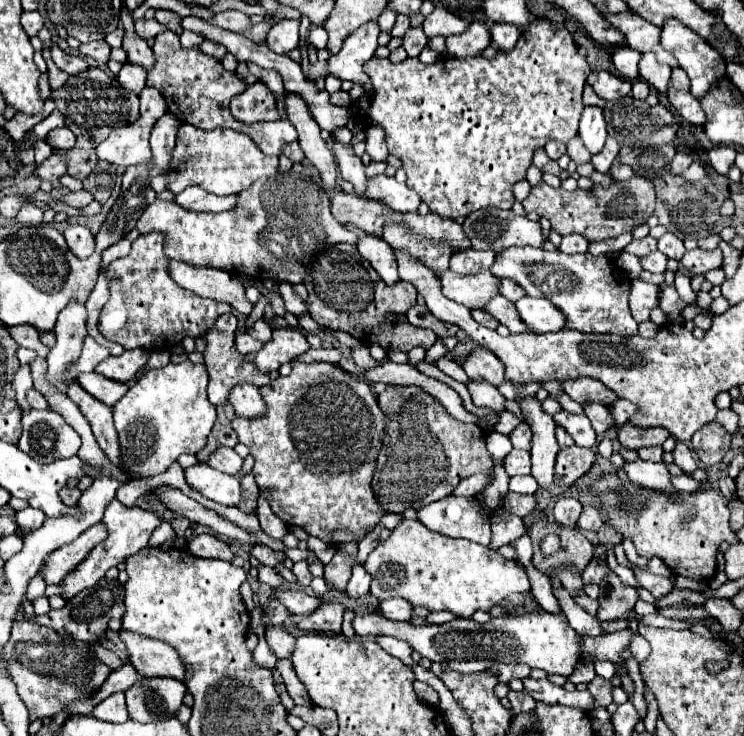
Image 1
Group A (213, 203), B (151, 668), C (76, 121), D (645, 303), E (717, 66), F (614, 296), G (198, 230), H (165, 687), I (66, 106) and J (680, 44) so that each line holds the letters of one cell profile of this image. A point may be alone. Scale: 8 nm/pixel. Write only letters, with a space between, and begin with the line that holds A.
A
B
C I
D
E J
F
G
H

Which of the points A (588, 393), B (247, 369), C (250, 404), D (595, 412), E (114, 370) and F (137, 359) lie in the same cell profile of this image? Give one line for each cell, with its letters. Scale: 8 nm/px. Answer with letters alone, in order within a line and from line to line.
A
B
C
D
E F

